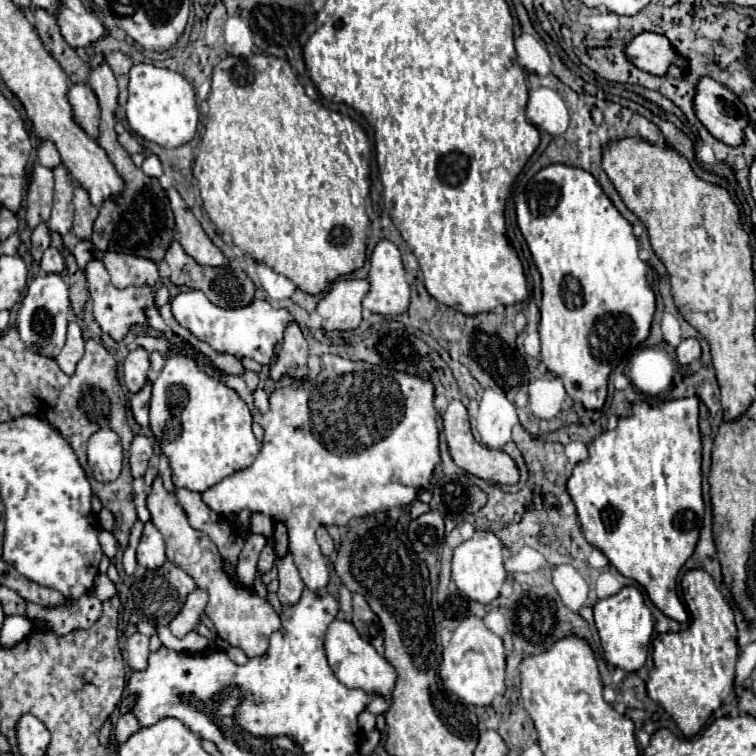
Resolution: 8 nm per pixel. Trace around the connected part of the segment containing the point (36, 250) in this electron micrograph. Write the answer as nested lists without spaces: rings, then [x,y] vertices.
[[[40,223],[40,225],[34,229],[34,233],[32,233],[32,247],[30,247],[32,259],[34,259],[34,261],[40,261],[44,249],[48,249],[48,247],[50,247],[50,231],[48,231],[46,223]]]

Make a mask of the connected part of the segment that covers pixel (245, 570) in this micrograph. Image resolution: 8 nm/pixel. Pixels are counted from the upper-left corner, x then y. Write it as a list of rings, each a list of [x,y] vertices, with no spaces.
[[[256,537],[254,543],[246,543],[242,553],[240,553],[240,561],[238,561],[238,569],[236,569],[236,579],[244,585],[250,587],[256,575],[256,563],[258,563],[258,555],[262,551],[262,547],[266,545],[266,537]]]

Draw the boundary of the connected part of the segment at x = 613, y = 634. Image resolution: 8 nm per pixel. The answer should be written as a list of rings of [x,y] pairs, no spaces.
[[[624,587],[616,595],[608,599],[600,599],[594,605],[594,621],[602,639],[602,649],[606,655],[606,661],[612,667],[620,667],[628,673],[638,671],[648,655],[650,639],[654,633],[654,621],[652,613],[644,603],[642,593],[636,587]]]

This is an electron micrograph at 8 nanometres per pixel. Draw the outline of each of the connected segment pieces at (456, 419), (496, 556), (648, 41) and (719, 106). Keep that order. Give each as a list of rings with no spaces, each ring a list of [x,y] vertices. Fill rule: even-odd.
[[[450,401],[448,409],[442,413],[442,421],[444,421],[444,437],[448,441],[448,449],[450,449],[450,457],[454,459],[454,463],[462,469],[466,469],[468,473],[480,477],[480,479],[488,479],[500,485],[514,485],[520,479],[518,467],[514,463],[514,459],[510,455],[506,455],[504,451],[494,451],[488,449],[484,445],[480,445],[478,441],[474,441],[472,429],[470,429],[470,419],[468,419],[468,411],[460,401]]]
[[[476,531],[472,539],[460,543],[454,549],[454,557],[452,557],[452,581],[468,599],[474,599],[478,603],[490,603],[492,599],[496,599],[506,581],[500,539],[490,531]]]
[[[640,33],[630,45],[624,49],[626,57],[642,71],[652,75],[668,73],[670,65],[676,65],[682,73],[688,71],[688,61],[684,57],[676,57],[676,49],[668,45],[668,39],[660,33]]]
[[[710,77],[700,79],[696,87],[694,107],[698,119],[718,141],[732,147],[744,143],[748,109],[728,87]]]

